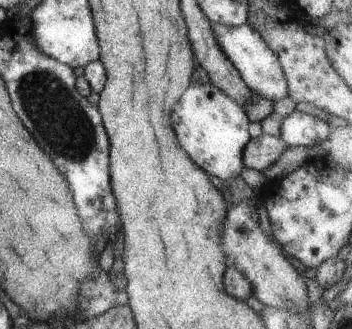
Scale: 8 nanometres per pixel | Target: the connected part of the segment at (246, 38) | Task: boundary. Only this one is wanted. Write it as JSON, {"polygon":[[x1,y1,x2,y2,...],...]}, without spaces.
{"polygon":[[212,23,218,46,229,58,231,65,238,71,244,84,256,95,263,96,273,103,286,98,287,82,280,66,278,55,264,42,264,39,248,23,240,26,228,26,222,23]]}

